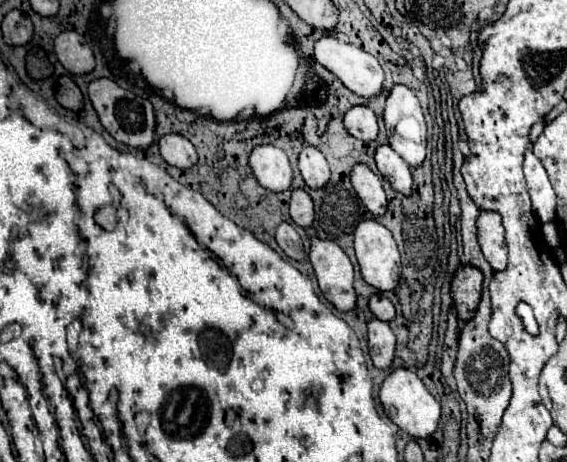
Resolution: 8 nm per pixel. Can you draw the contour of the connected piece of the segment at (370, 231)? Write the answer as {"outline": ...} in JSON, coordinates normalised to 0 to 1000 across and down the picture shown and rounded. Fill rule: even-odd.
{"outline":[[[661,476],[626,494],[626,545],[637,597],[658,623],[693,628],[707,597],[707,558],[690,502]]]}

